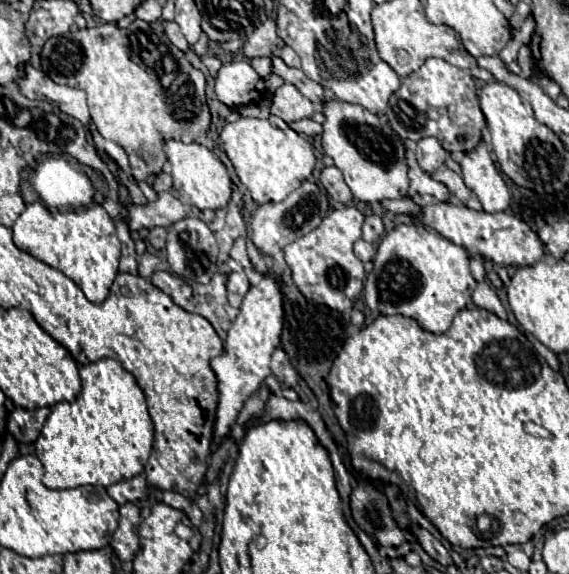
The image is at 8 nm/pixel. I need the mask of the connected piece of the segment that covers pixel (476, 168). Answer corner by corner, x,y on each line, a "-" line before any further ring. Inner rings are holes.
481,143
471,155
463,157
461,169
465,185
479,197
487,213
499,213
509,207
509,189
495,169
485,143

